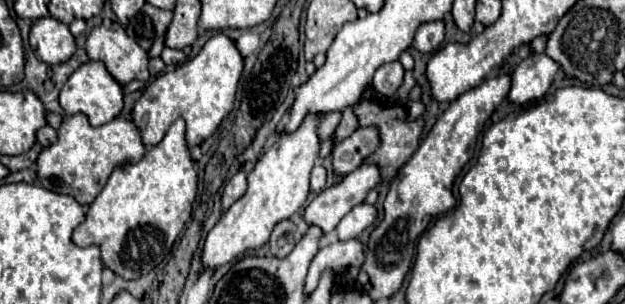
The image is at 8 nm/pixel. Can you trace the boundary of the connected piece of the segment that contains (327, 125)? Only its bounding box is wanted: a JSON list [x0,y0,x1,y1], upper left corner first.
[319,111,341,141]

